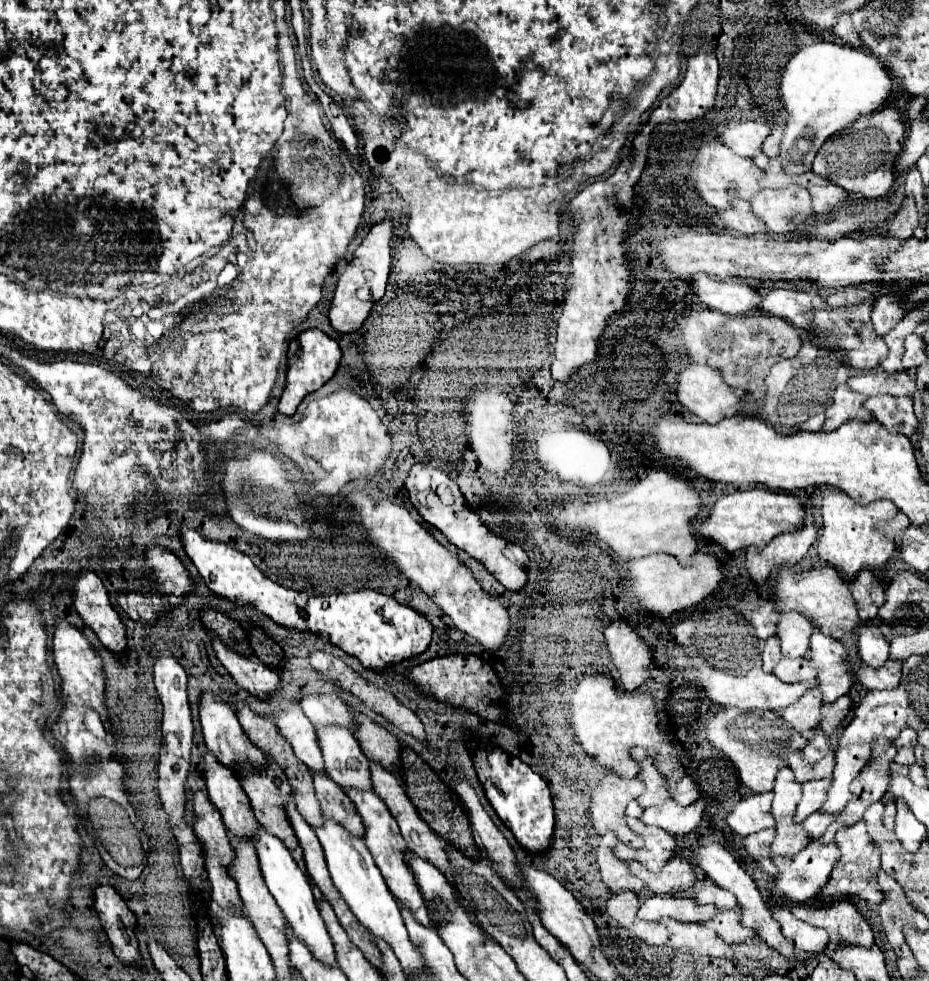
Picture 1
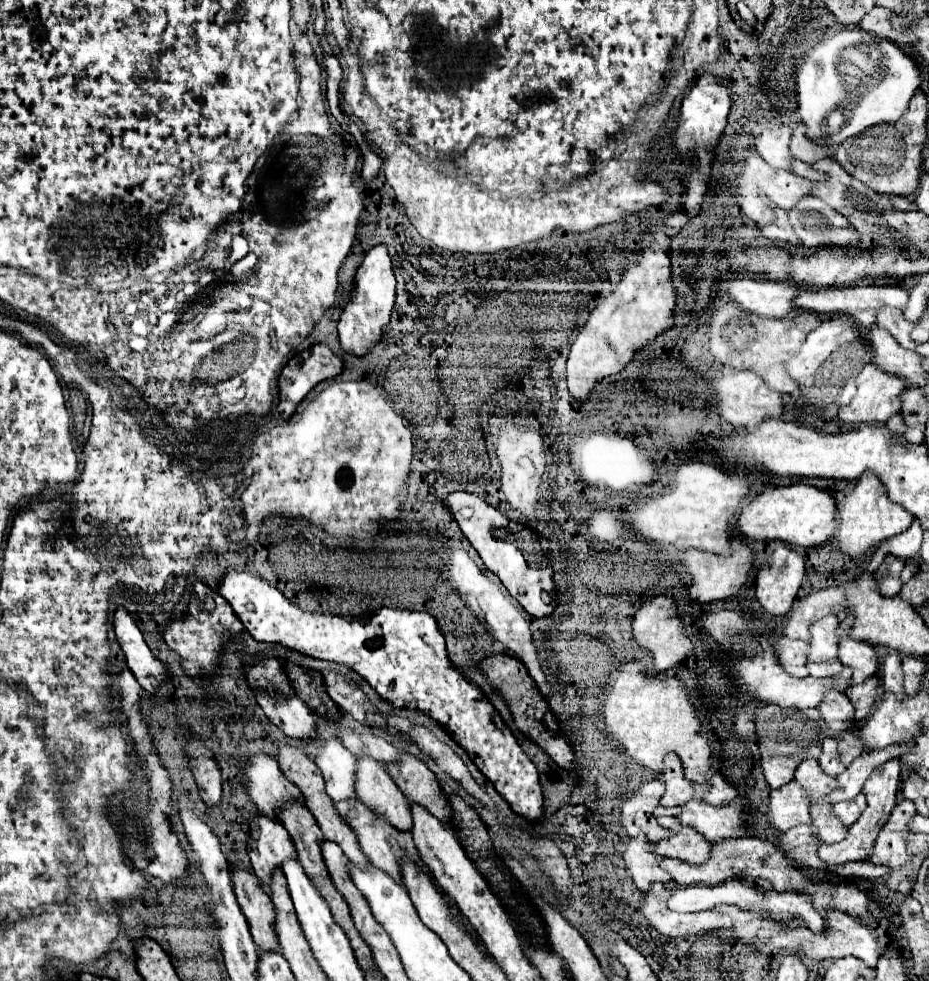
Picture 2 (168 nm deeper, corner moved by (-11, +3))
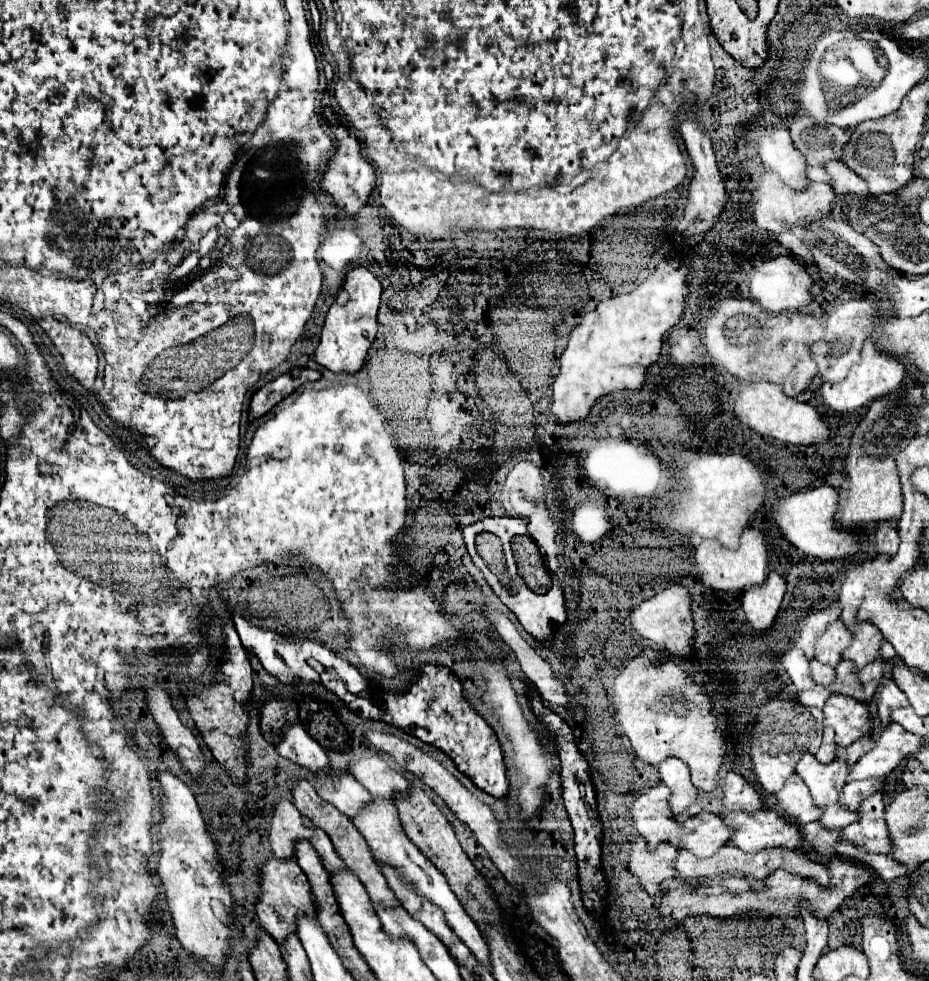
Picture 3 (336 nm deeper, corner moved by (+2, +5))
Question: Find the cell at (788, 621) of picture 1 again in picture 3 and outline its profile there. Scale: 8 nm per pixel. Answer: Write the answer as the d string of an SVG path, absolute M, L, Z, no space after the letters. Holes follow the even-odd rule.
M834 621L832 625L826 627L826 631L818 637L816 641L816 653L814 659L826 665L836 667L840 663L840 655L842 651L848 647L848 643L852 641L850 631L842 625L842 621Z

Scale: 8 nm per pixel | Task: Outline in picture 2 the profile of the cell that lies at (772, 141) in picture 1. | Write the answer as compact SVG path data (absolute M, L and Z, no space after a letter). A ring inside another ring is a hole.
M805 129L795 131L793 139L791 139L791 153L793 153L793 157L799 159L799 161L805 161L805 163L815 163L819 159L831 157L835 147L837 145L833 145L833 147L829 147L829 145L817 145L815 141L811 141L807 137Z

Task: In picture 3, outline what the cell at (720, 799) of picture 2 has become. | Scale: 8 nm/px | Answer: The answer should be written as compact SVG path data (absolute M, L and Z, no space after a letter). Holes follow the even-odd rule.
M728 773L722 783L722 805L730 811L742 809L742 811L758 811L762 807L760 795L748 785L744 777L738 773Z

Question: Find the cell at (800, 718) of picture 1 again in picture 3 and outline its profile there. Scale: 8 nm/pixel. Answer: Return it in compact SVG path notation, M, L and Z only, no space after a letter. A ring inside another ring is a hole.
M830 695L824 705L824 727L836 731L836 745L848 747L852 739L858 739L872 731L872 719L868 705L846 695Z

